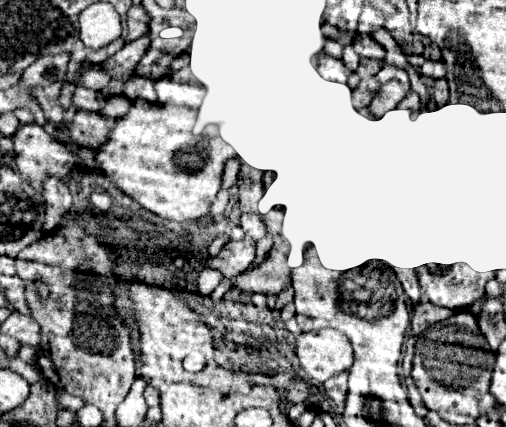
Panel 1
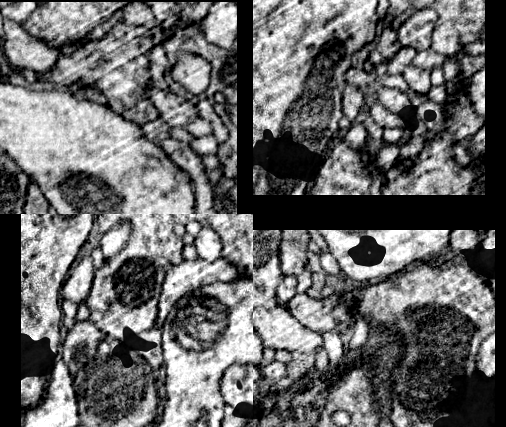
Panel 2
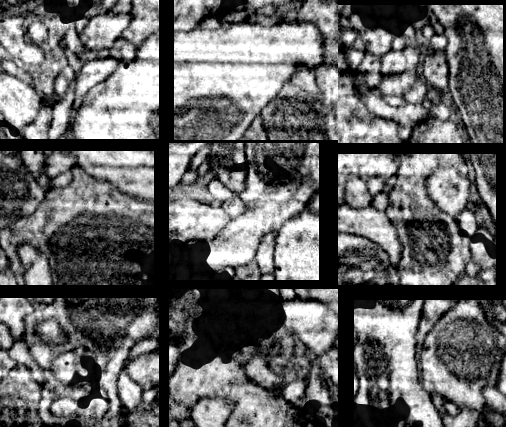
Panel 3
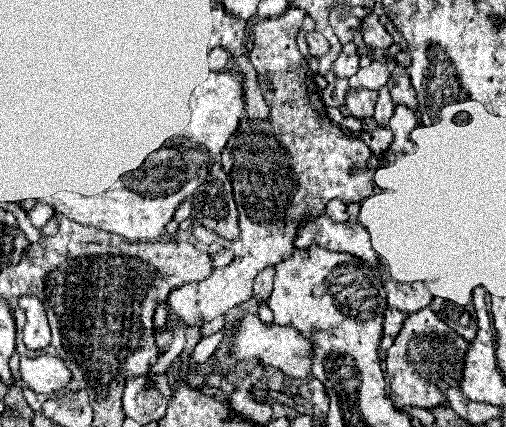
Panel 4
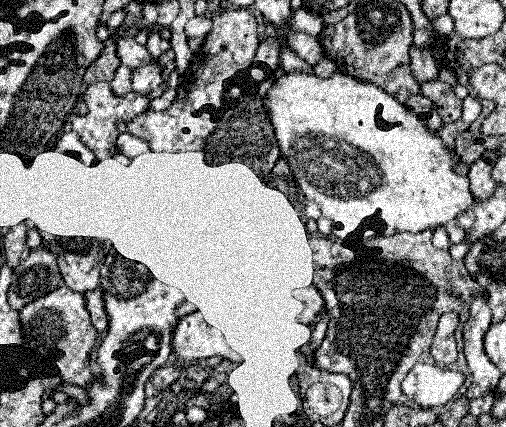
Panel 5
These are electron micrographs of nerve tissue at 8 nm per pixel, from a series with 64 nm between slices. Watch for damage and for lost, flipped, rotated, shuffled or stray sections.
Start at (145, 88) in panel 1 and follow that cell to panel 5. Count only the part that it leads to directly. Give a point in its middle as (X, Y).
(421, 106)

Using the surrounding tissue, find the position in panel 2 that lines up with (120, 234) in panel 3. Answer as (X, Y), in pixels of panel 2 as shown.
(406, 315)

